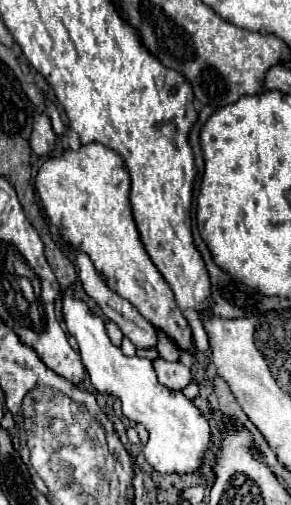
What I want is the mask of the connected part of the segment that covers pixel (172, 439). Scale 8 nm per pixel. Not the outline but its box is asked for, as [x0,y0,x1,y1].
[62,295,212,475]

